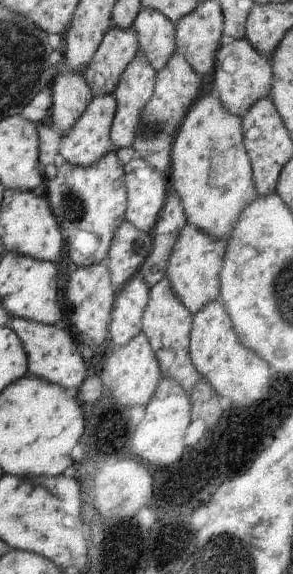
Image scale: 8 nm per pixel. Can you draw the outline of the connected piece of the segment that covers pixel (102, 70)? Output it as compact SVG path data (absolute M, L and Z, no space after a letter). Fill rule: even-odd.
M134 27L108 30L95 58L84 71L95 97L114 95L123 73L139 53L139 36Z

